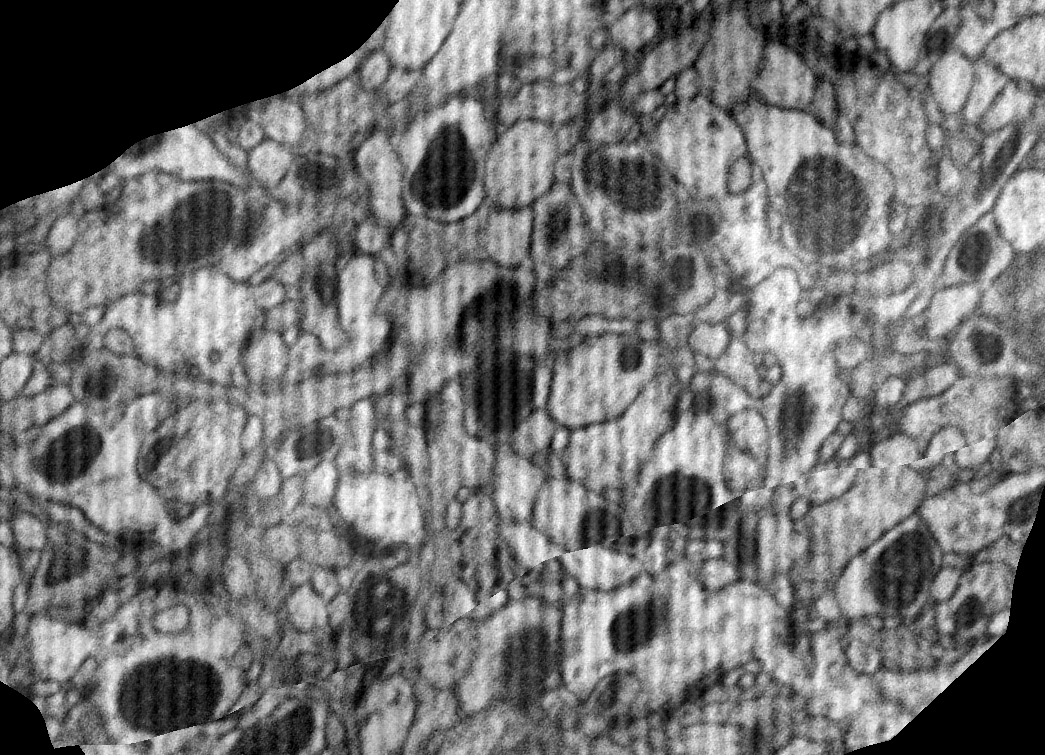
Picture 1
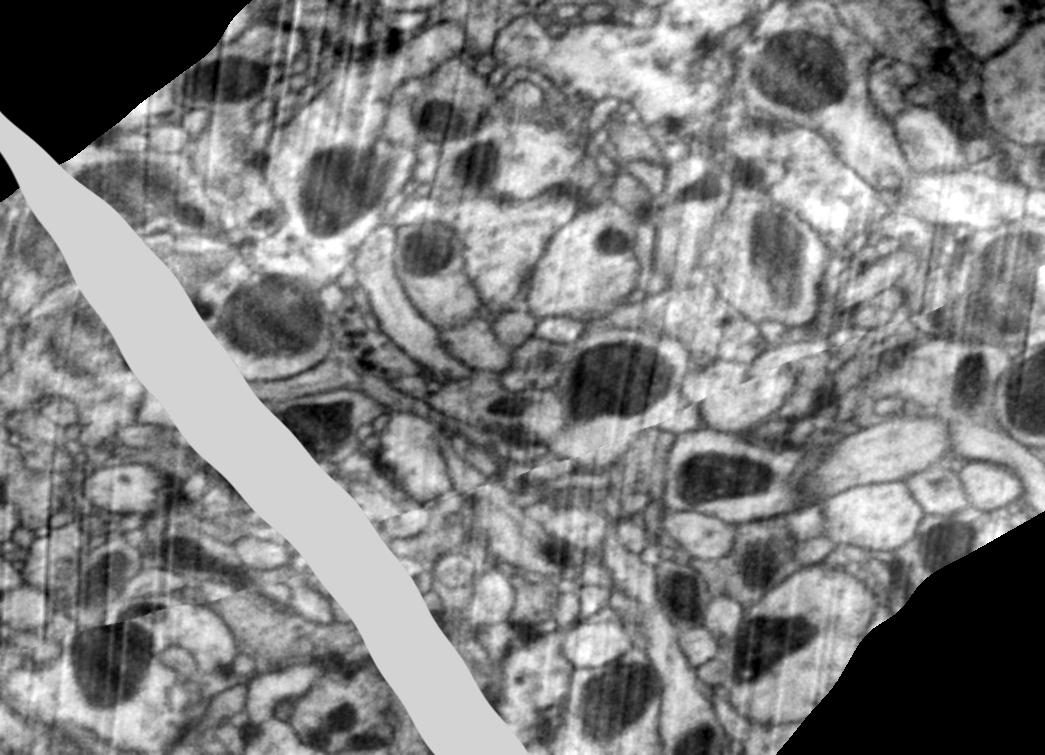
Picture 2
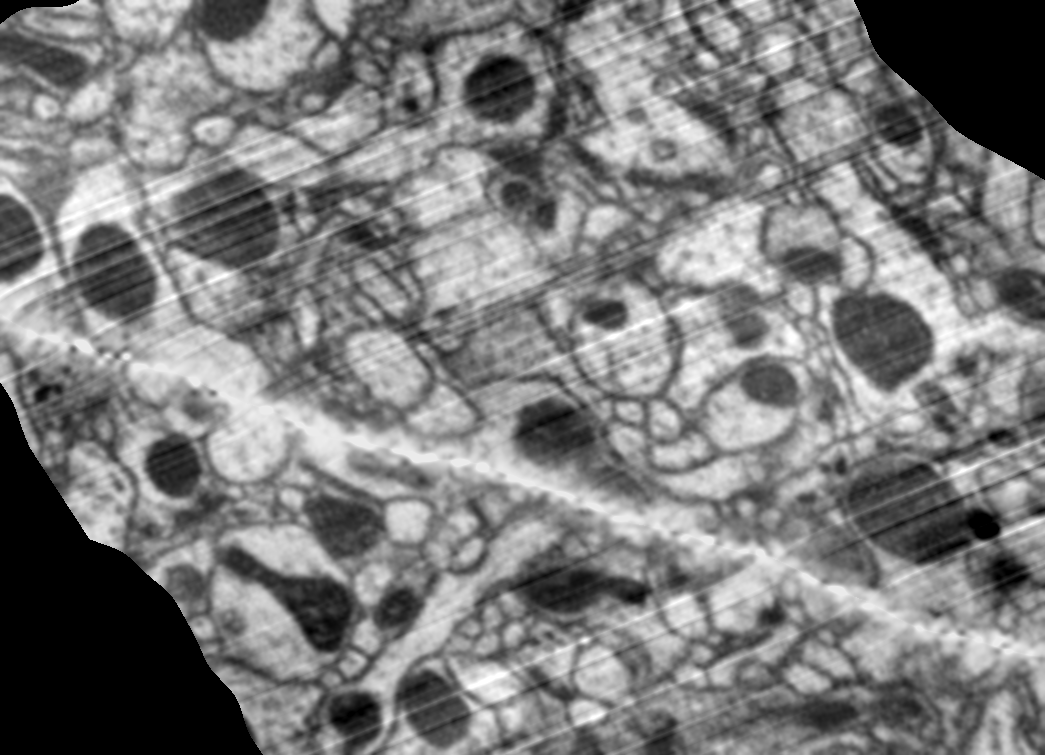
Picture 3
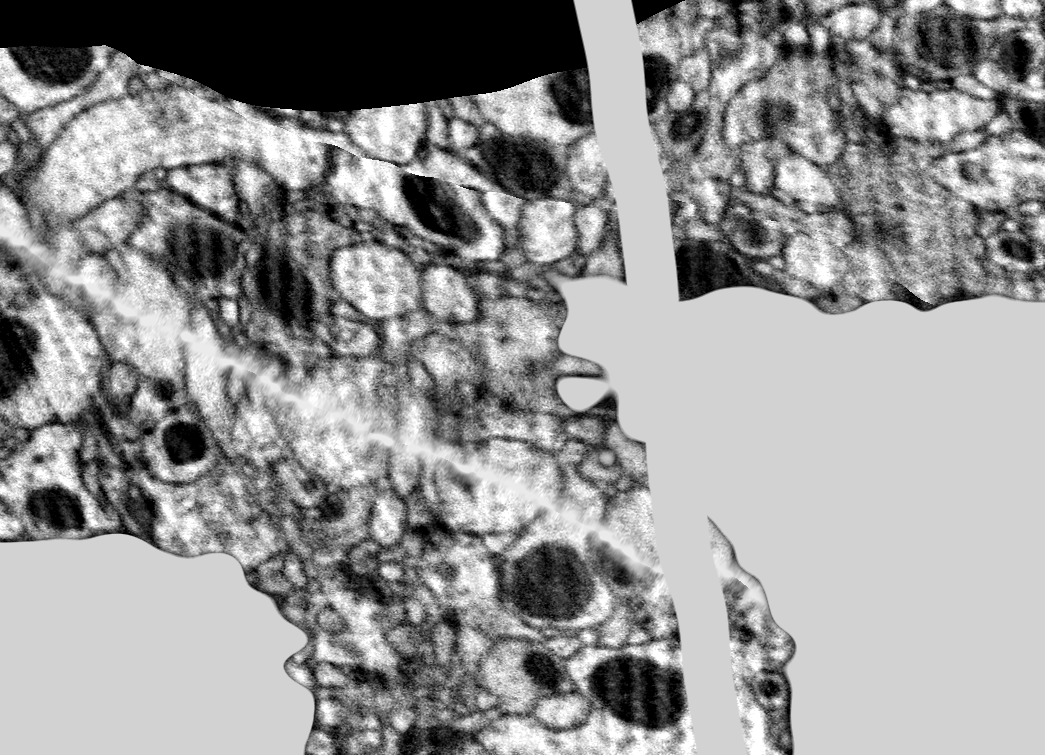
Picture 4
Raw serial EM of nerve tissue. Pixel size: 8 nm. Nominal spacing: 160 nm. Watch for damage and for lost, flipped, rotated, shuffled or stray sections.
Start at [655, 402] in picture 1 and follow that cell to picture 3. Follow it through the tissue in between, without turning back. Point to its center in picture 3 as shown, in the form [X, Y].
[721, 331]

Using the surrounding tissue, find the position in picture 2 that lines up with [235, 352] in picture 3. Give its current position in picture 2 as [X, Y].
[910, 419]

